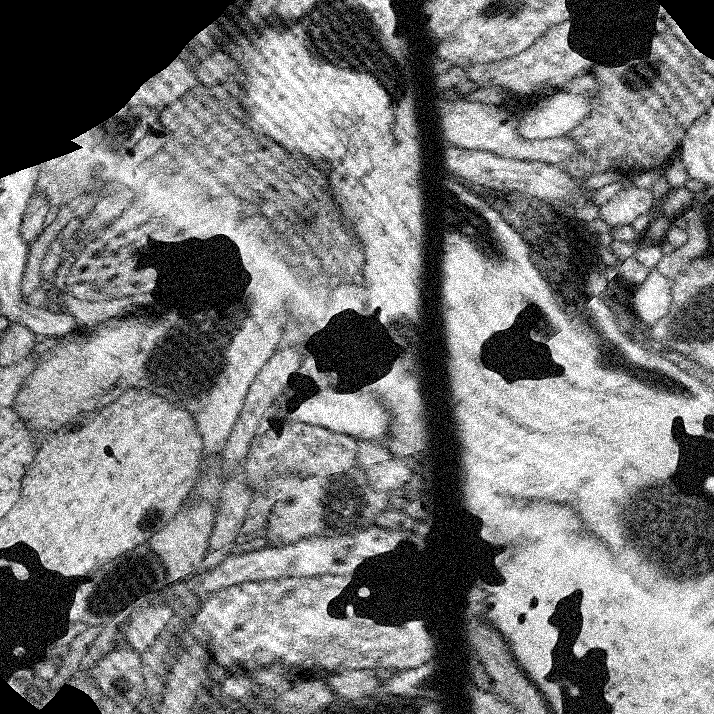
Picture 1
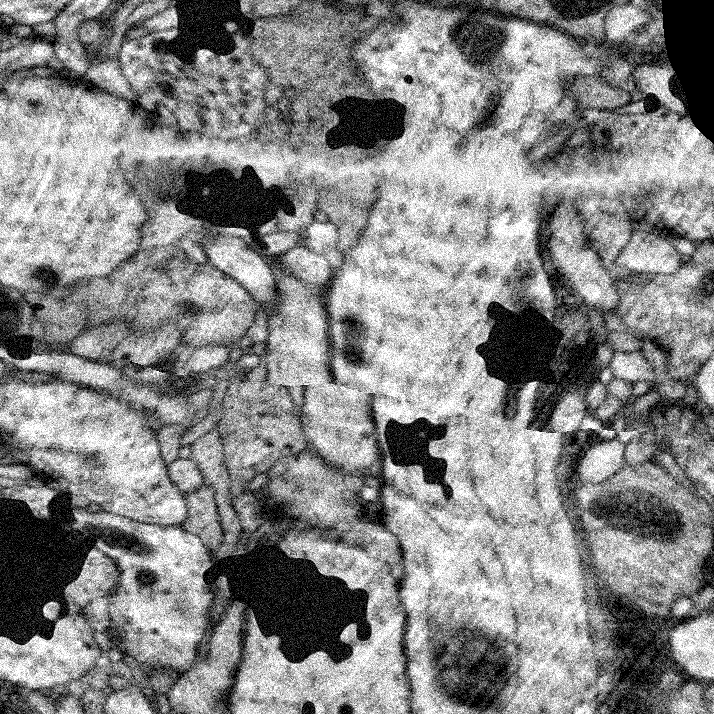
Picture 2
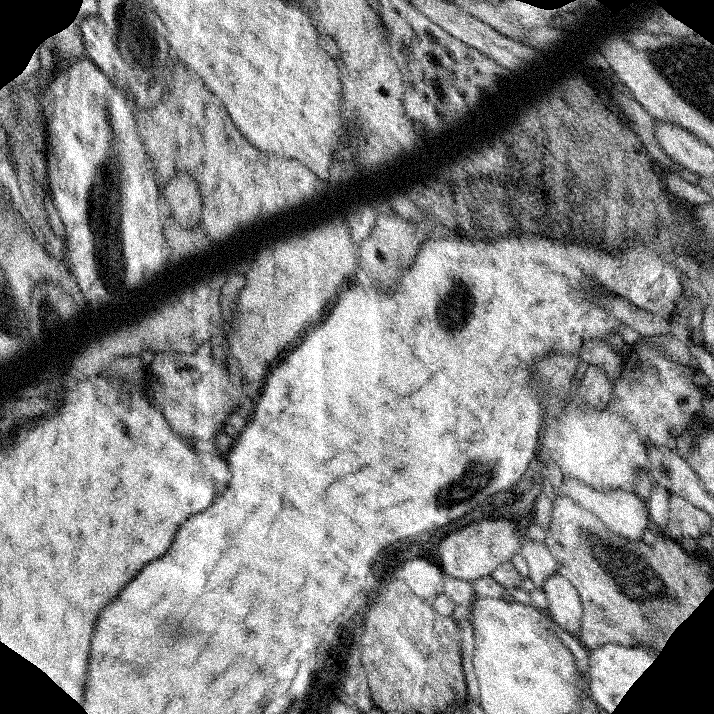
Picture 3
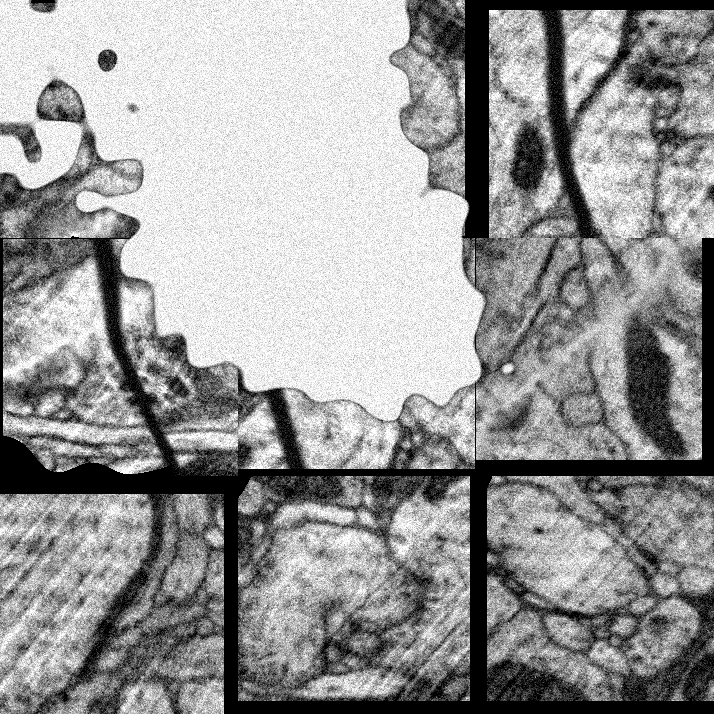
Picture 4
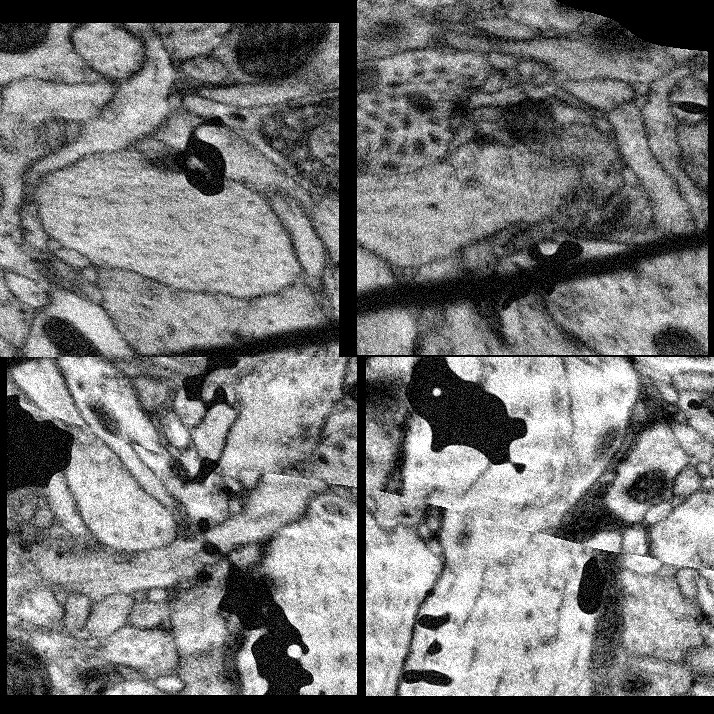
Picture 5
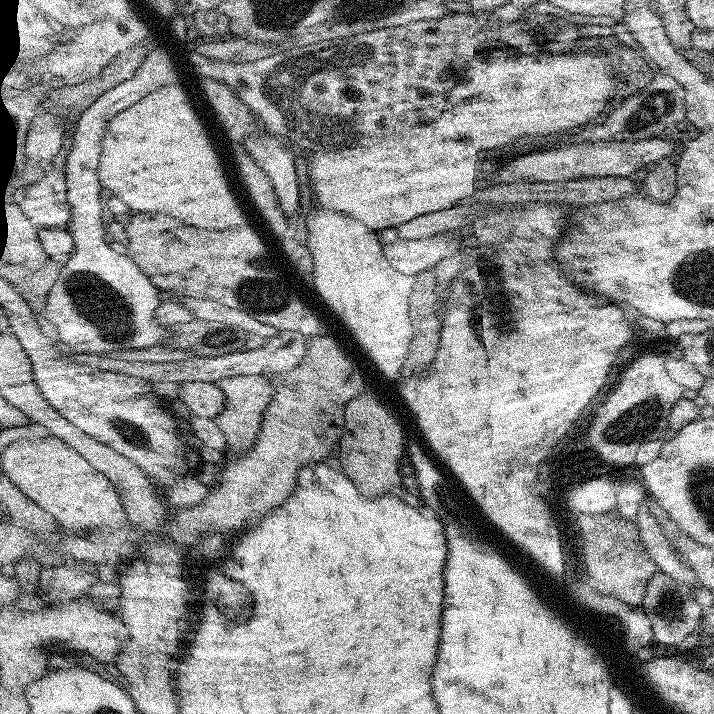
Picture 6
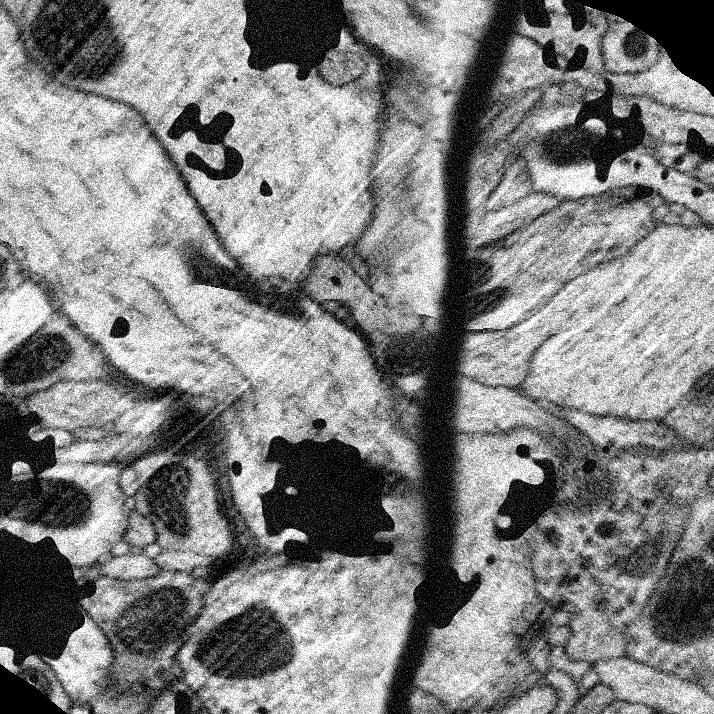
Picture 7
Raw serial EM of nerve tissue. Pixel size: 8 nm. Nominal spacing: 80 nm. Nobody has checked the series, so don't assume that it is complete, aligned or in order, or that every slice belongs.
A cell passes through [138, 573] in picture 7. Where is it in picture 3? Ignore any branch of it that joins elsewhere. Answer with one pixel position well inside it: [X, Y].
[560, 594]

